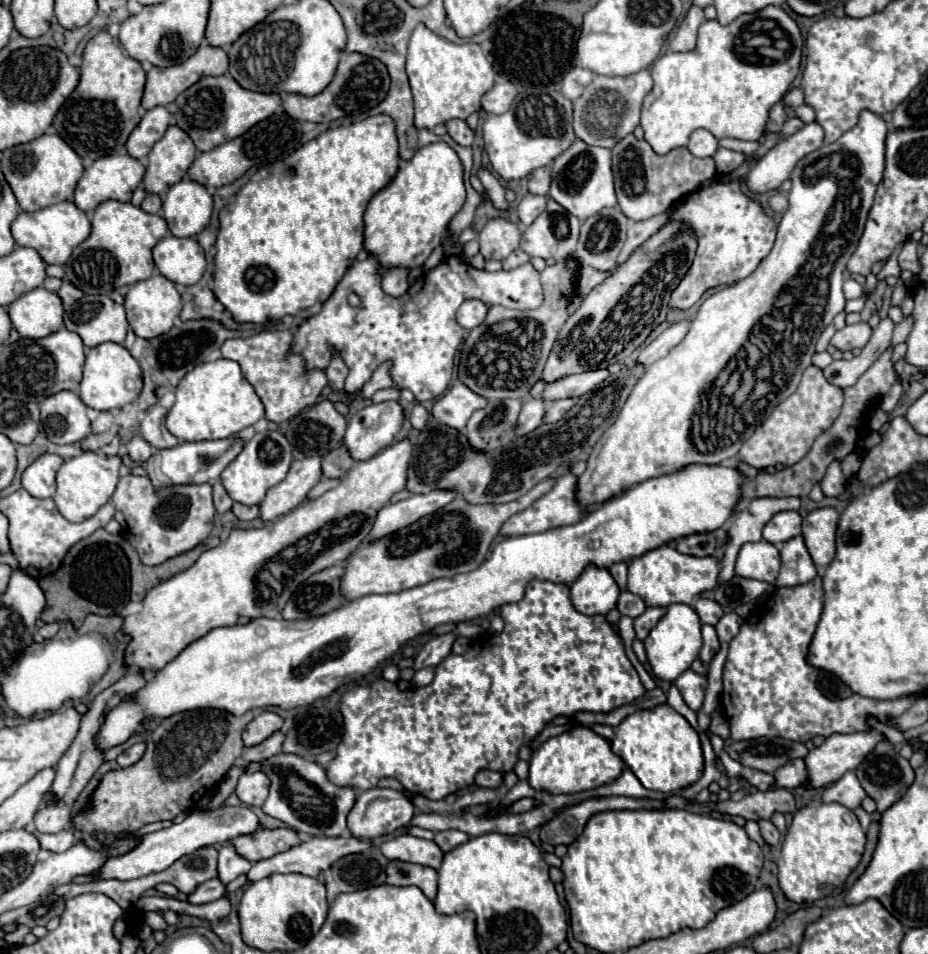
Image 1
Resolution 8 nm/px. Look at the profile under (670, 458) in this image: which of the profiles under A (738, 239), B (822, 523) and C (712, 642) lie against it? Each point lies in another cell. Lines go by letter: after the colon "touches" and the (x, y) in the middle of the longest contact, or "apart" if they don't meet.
A: touches (761, 260)
B: apart
C: apart

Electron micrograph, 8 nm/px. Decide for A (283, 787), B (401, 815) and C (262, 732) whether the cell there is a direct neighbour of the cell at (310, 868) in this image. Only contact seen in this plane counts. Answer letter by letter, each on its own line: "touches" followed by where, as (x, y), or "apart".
A: touches (327, 836)
B: touches (360, 838)
C: apart

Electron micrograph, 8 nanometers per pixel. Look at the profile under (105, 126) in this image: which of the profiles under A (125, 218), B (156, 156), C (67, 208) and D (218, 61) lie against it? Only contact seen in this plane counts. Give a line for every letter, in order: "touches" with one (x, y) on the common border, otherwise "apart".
A: apart
B: apart
C: apart
D: touches (140, 100)

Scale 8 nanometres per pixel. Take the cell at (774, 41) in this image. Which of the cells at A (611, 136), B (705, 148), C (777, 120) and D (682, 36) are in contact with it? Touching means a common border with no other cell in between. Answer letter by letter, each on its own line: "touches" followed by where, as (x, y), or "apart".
A: touches (646, 95)
B: touches (706, 130)
C: touches (768, 117)
D: touches (697, 37)

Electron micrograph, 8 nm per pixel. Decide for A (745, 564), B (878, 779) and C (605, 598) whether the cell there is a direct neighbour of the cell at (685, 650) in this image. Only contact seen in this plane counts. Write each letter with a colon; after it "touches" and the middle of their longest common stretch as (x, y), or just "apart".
A: apart
B: apart
C: apart

